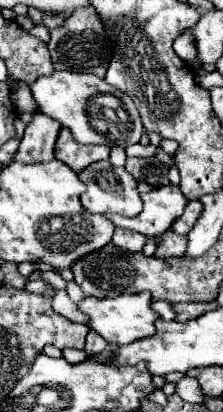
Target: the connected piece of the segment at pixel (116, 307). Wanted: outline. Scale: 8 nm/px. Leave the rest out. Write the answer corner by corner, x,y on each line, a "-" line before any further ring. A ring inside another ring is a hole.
89,295
77,303
77,309
89,317
89,327
113,345
127,345
155,335
155,321
159,319
159,315
151,311
151,295
119,295
111,299

